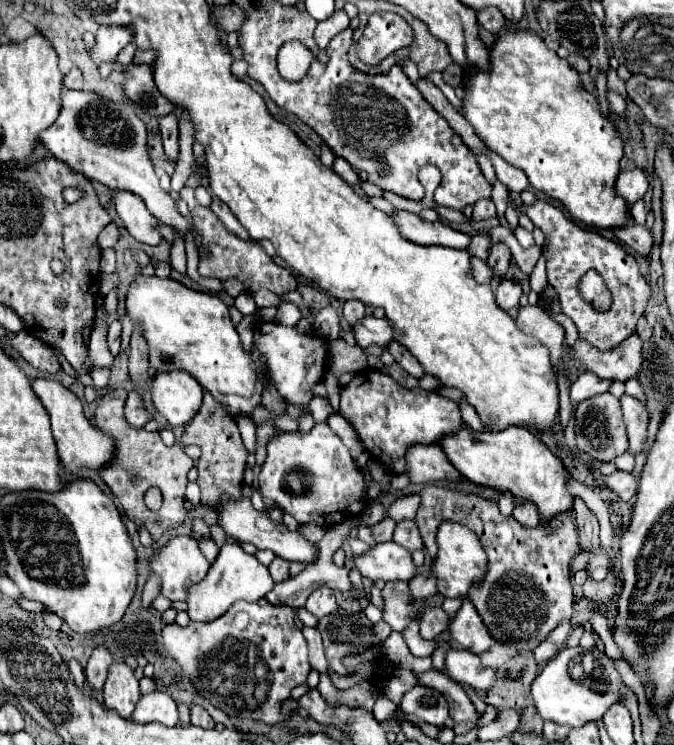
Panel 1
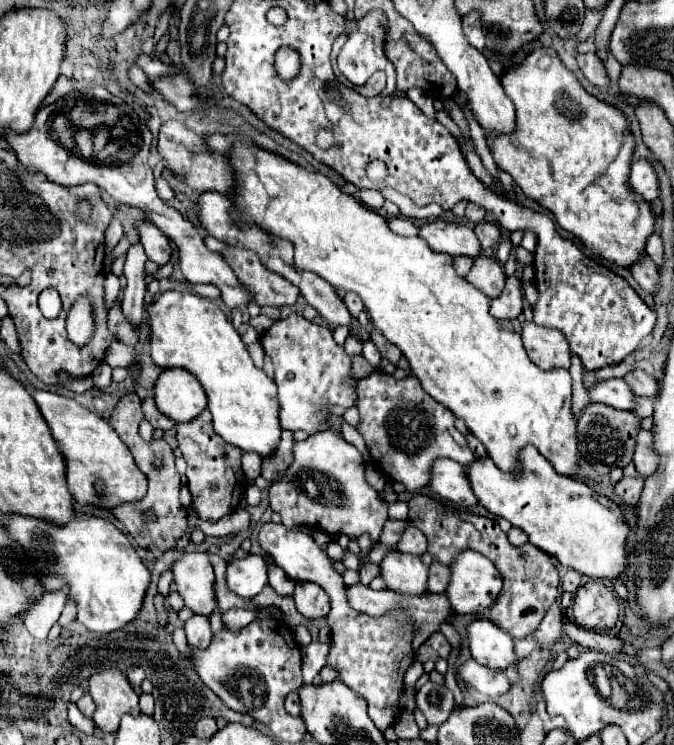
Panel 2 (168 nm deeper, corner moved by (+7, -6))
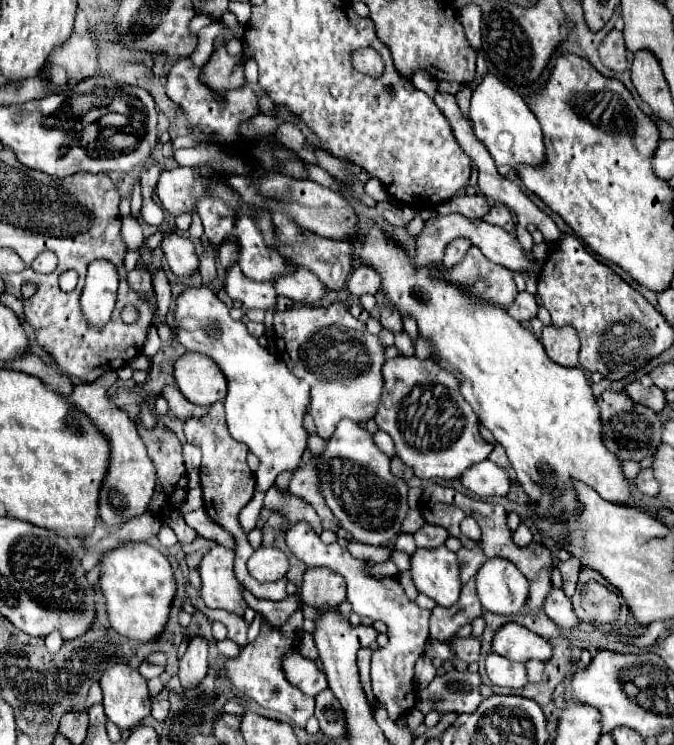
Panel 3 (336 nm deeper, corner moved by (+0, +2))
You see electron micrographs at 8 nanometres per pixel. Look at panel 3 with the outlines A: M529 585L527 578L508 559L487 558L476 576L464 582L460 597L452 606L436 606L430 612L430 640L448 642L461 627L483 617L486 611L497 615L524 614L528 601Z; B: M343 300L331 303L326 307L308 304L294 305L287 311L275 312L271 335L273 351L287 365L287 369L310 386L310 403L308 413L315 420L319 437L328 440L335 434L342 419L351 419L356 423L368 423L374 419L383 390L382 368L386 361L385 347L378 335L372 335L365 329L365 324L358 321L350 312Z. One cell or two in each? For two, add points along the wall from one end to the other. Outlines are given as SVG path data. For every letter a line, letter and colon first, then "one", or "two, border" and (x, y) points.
A: two, border (476, 576), (476, 594), (479, 603), (486, 610)
B: one

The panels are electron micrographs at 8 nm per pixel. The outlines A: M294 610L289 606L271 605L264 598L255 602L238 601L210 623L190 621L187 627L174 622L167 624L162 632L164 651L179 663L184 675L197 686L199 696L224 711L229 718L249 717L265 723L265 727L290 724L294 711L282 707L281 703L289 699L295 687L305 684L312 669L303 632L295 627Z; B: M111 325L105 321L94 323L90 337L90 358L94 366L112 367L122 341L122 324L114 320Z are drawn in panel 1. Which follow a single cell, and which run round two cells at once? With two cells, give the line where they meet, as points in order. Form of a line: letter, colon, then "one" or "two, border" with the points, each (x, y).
A: one
B: two, border (109, 325), (106, 337), (107, 345), (114, 356)

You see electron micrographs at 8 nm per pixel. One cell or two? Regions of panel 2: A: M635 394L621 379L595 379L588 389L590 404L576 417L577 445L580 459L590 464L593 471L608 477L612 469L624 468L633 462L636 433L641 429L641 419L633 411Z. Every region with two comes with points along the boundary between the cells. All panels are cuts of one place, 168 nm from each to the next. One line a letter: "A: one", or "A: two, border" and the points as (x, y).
A: two, border (590, 403), (599, 402), (612, 407), (631, 410)

